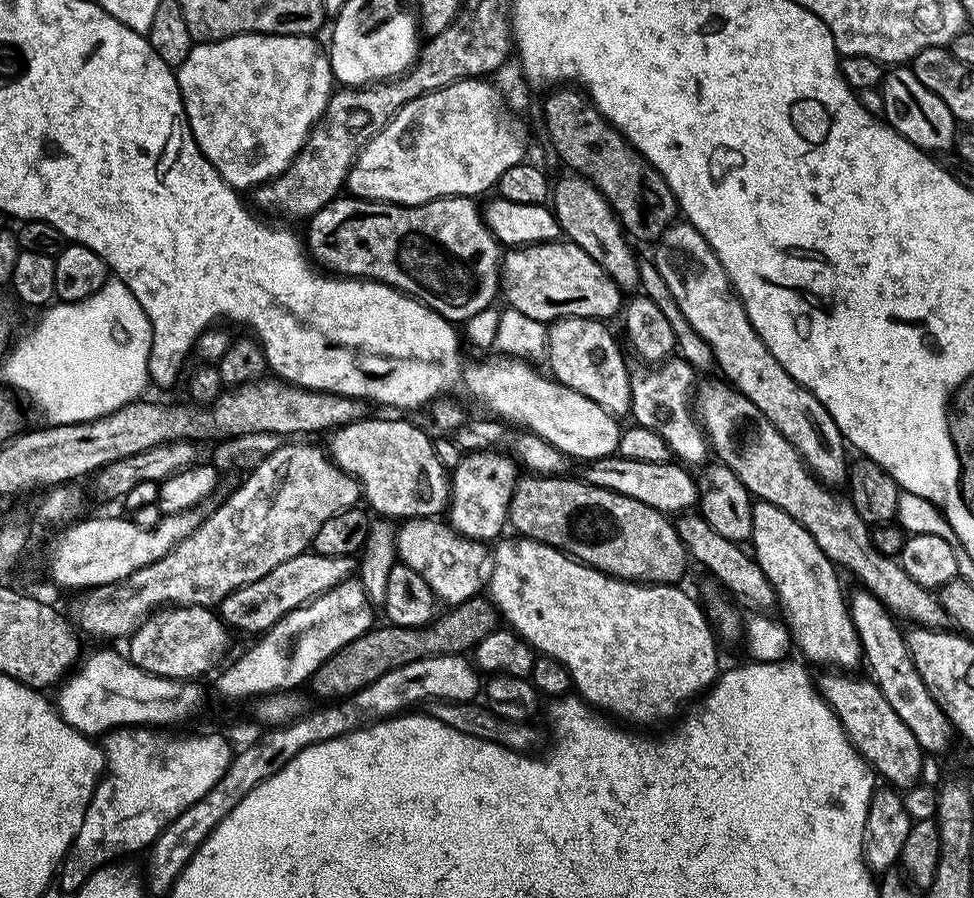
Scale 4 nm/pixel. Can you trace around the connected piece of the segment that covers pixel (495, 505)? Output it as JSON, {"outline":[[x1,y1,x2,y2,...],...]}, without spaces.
{"outline":[[500,450,470,452,461,455,456,468,450,472,450,491,446,509,447,523,454,531,471,540,496,542,501,539,504,524,509,523,508,507,516,489,518,465]]}

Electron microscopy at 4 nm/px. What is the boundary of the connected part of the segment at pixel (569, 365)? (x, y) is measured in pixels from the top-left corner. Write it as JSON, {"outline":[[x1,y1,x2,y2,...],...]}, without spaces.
{"outline":[[573,316,551,321,547,325,546,364,552,367,551,375,557,382,590,398,590,402,598,402,612,416,623,418,632,411,632,382,628,364,608,327,603,320]]}

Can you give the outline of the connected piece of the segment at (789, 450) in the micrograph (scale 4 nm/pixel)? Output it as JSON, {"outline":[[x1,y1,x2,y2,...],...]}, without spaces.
{"outline":[[723,379,708,380,694,392,694,415,704,430,711,451,746,486,756,500,765,500,790,514,818,542,818,546,841,569,849,568,863,587,873,593,901,621,913,620,913,625,933,630,949,627,948,611,935,591,918,586,900,565,899,559,879,552,872,545,870,525,856,513,850,499,825,486,812,475,794,446,766,419,741,392]]}

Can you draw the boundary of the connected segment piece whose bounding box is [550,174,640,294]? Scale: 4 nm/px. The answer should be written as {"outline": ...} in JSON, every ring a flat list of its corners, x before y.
{"outline":[[564,174,560,181,555,181,550,192,550,207,556,213,561,233,572,243,582,246,610,278,620,287,621,293,632,294,640,286,640,260,632,253,633,245,620,225,616,212,608,204,608,199,592,185,592,181,575,174]]}

